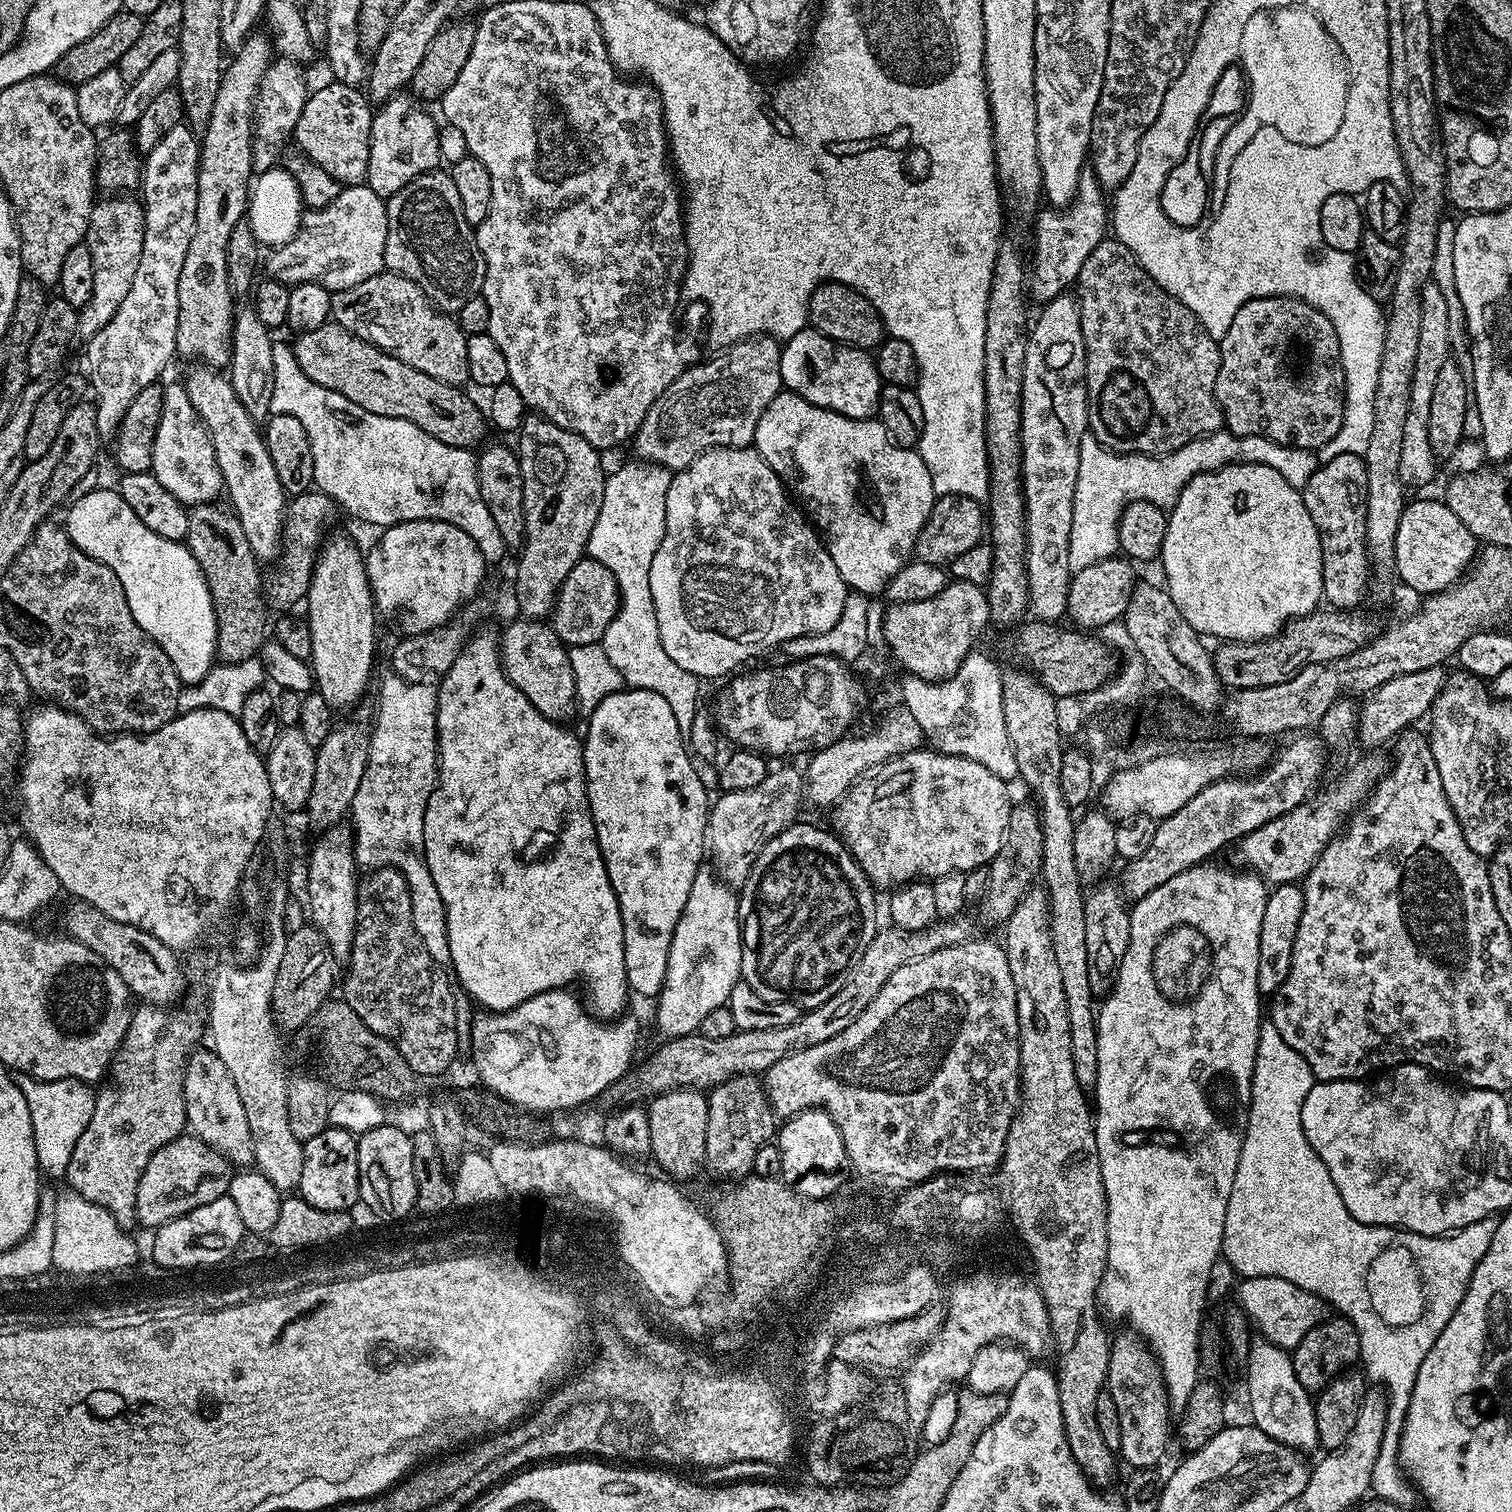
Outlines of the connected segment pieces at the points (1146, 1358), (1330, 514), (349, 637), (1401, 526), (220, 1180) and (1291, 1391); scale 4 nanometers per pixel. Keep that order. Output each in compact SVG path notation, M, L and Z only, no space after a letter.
M1129 1334L1111 1341L1108 1354L1108 1379L1106 1391L1118 1406L1118 1422L1122 1426L1122 1442L1119 1455L1129 1469L1155 1469L1164 1456L1168 1444L1168 1389L1160 1373L1160 1363L1152 1355L1152 1349L1140 1336Z
M1340 454L1338 458L1333 460L1325 459L1323 463L1317 467L1316 472L1310 478L1310 482L1302 489L1302 495L1306 502L1306 510L1310 510L1310 518L1314 518L1314 526L1318 526L1318 534L1320 535L1320 545L1322 546L1322 590L1324 591L1323 599L1327 601L1333 609L1339 610L1352 610L1364 600L1364 595L1370 592L1370 565L1368 562L1368 547L1366 546L1366 526L1364 525L1364 519L1366 518L1366 506L1367 500L1366 492L1367 484L1367 466L1364 465L1363 456L1355 456L1354 454Z
M336 536L323 541L312 566L306 597L312 651L310 663L315 687L333 710L355 709L365 699L364 691L372 676L378 613L372 601L365 559L365 553L356 549L350 537Z
M1443 499L1416 500L1405 503L1404 513L1398 522L1396 531L1396 576L1408 588L1423 594L1447 592L1471 569L1478 556L1478 541L1466 526L1462 526L1462 518L1450 510L1450 506Z
M181 1134L177 1140L162 1146L162 1150L158 1150L154 1158L146 1162L146 1170L142 1170L136 1191L135 1219L140 1219L149 1230L155 1230L160 1225L225 1195L233 1175L229 1161L220 1152L194 1135Z
M1263 1338L1251 1341L1248 1364L1248 1408L1252 1411L1251 1423L1262 1434L1301 1454L1319 1445L1316 1425L1316 1406L1313 1397L1296 1380L1289 1349L1280 1348Z

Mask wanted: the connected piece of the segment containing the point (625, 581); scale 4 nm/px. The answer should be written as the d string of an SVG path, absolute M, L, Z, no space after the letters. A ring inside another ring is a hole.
M635 462L620 468L617 472L609 471L604 481L602 494L602 510L598 510L598 522L588 539L587 555L593 560L602 562L606 570L614 574L620 587L620 608L615 618L606 626L602 647L606 658L610 658L610 666L622 674L625 685L629 688L641 688L666 698L670 710L674 710L674 718L680 731L687 733L690 722L694 722L694 714L701 707L701 681L694 674L682 670L670 654L666 654L666 646L662 646L662 634L658 634L658 618L654 610L654 602L650 594L650 566L654 562L654 554L658 554L658 546L666 530L666 490L670 490L673 473L661 464Z

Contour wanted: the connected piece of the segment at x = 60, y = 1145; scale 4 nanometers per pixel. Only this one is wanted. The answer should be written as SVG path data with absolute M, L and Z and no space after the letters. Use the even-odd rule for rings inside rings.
M33 1076L15 1077L26 1106L30 1106L30 1122L34 1130L34 1146L38 1154L38 1166L45 1177L67 1177L70 1166L70 1154L82 1138L82 1130L90 1126L94 1114L96 1092L83 1080L35 1080Z

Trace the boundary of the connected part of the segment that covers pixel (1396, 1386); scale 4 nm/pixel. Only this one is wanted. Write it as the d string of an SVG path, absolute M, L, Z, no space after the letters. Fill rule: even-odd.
M1271 1022L1261 1023L1252 1075L1252 1105L1248 1108L1248 1125L1242 1128L1237 1174L1226 1206L1222 1256L1224 1260L1228 1259L1237 1277L1286 1278L1286 1282L1294 1282L1294 1286L1313 1292L1331 1307L1333 1304L1337 1313L1351 1320L1360 1335L1359 1363L1362 1371L1371 1383L1372 1380L1376 1383L1373 1385L1382 1389L1388 1406L1382 1446L1374 1461L1374 1472L1370 1474L1370 1492L1377 1500L1408 1510L1418 1500L1418 1493L1400 1467L1400 1435L1410 1406L1410 1394L1414 1390L1414 1378L1418 1366L1422 1366L1422 1358L1430 1354L1430 1346L1438 1342L1438 1334L1446 1330L1446 1322L1450 1322L1454 1310L1458 1310L1478 1262L1486 1250L1490 1250L1497 1221L1492 1218L1479 1220L1446 1236L1420 1236L1416 1232L1377 1228L1374 1224L1355 1220L1342 1202L1334 1178L1330 1178L1330 1170L1326 1170L1322 1158L1314 1154L1302 1130L1302 1102L1306 1102L1306 1094L1310 1094L1313 1083L1312 1071L1302 1054L1286 1046L1286 1038L1278 1034ZM1368 1308L1380 1320L1368 1320Z

